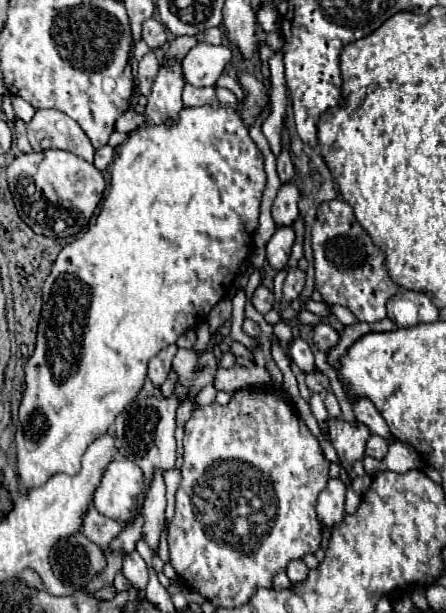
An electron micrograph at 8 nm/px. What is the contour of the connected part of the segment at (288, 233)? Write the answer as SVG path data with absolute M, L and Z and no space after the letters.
M292 225L276 227L276 233L266 245L266 259L274 269L284 269L292 251L292 245L296 243L296 231Z

